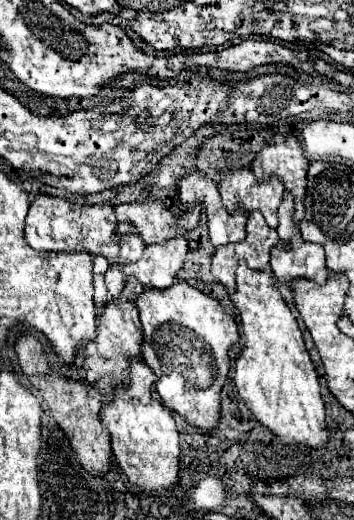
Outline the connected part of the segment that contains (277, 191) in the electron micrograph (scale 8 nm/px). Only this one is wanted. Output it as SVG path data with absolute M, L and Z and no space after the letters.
M237 168L229 172L217 186L227 212L233 214L237 208L245 210L247 214L259 210L267 224L277 228L277 208L285 192L277 176L273 176L269 182L259 182L249 168Z

